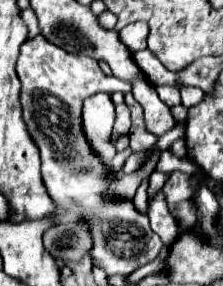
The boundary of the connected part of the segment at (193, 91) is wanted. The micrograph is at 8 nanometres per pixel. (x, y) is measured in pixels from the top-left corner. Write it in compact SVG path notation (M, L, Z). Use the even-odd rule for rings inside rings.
M182 87L182 89L180 89L180 95L182 95L182 105L184 105L184 107L196 105L196 103L200 103L202 97L204 97L202 89L198 89L198 87Z

